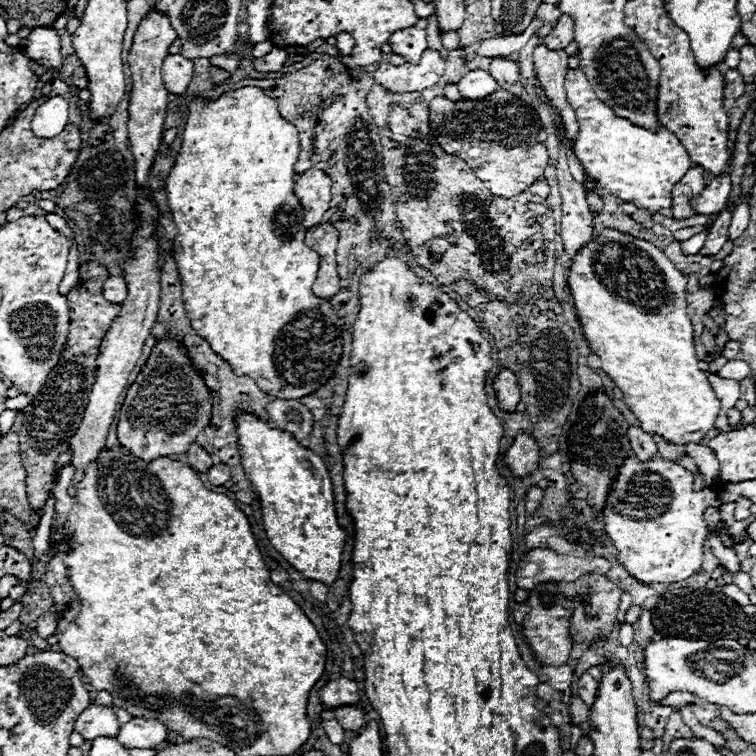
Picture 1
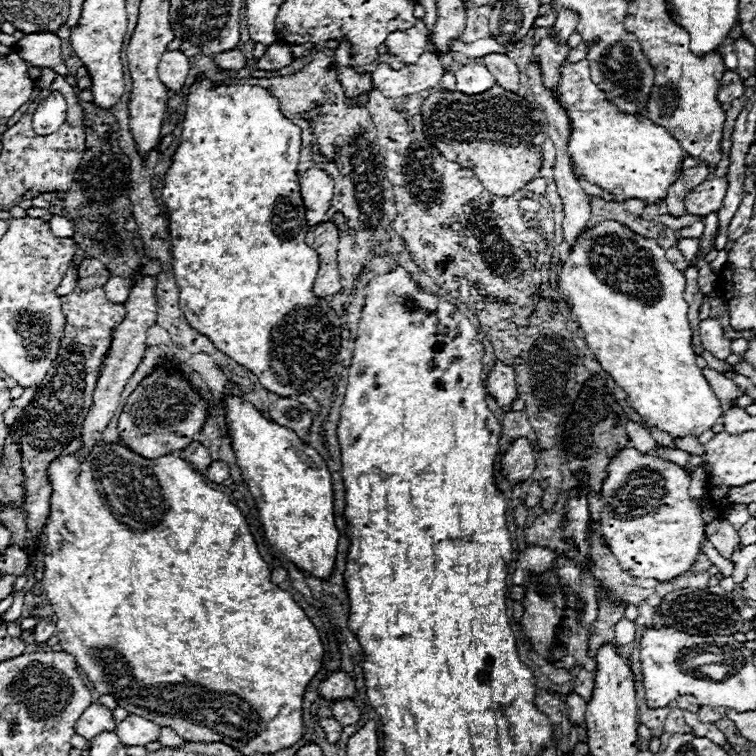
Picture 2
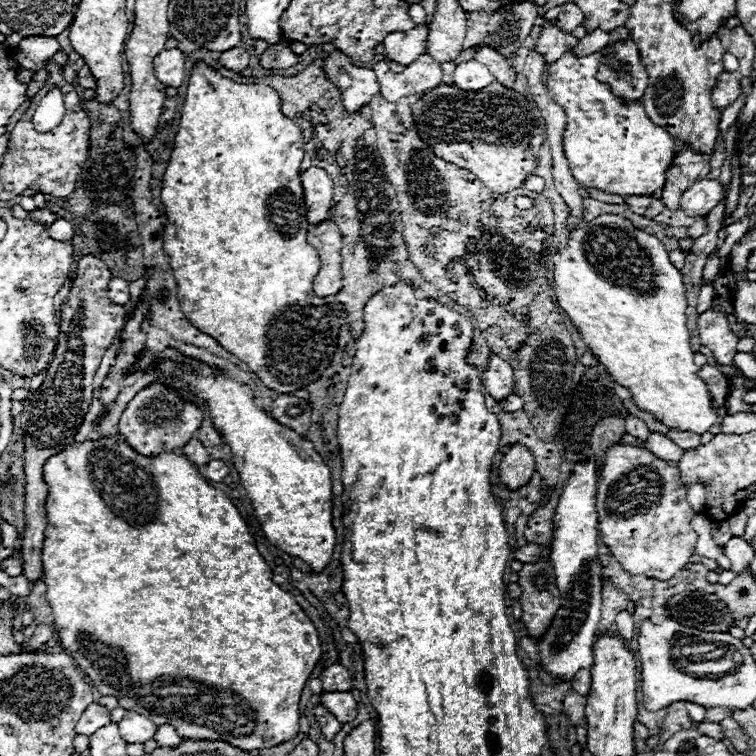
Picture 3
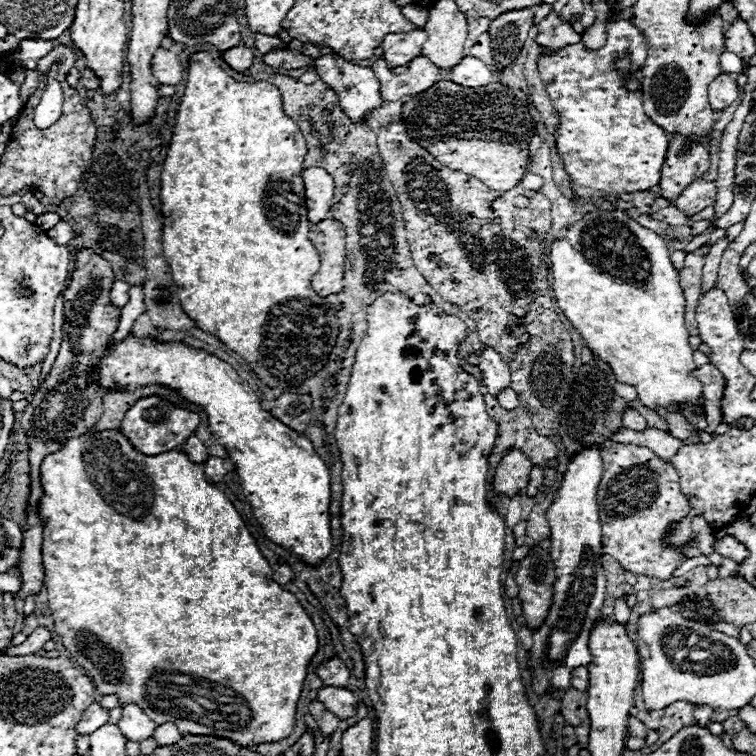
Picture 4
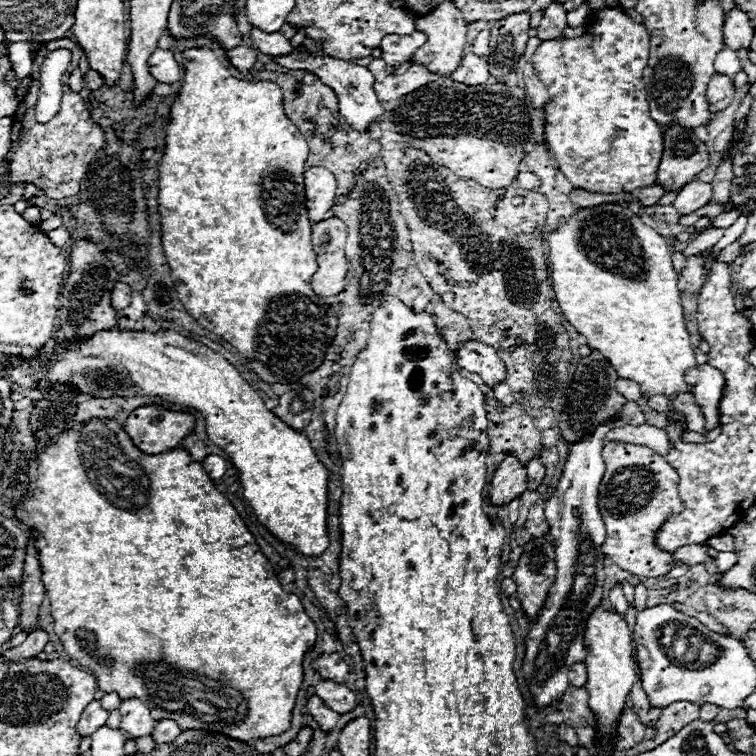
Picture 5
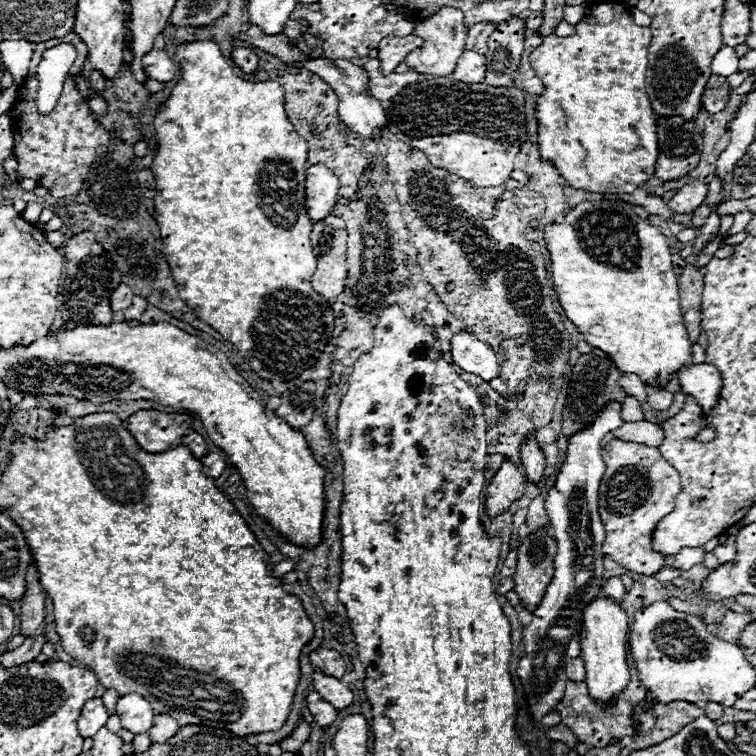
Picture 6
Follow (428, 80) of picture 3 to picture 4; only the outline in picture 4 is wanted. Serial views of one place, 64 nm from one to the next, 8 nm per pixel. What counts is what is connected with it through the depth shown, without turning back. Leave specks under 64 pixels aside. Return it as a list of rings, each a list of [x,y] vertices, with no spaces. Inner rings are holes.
[[[422,56],[412,60],[404,74],[390,72],[382,58],[372,64],[372,70],[380,82],[380,96],[384,102],[396,102],[402,96],[424,92],[426,88],[440,80],[440,70],[436,70],[436,66]]]

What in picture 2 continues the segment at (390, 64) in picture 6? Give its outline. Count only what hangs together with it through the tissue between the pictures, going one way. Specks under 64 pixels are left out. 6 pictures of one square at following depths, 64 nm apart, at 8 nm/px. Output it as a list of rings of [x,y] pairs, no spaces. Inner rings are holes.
[[[422,20],[416,22],[414,28],[408,28],[404,32],[392,32],[388,40],[384,42],[388,48],[388,54],[396,56],[404,64],[416,64],[420,54],[428,48],[428,30]]]

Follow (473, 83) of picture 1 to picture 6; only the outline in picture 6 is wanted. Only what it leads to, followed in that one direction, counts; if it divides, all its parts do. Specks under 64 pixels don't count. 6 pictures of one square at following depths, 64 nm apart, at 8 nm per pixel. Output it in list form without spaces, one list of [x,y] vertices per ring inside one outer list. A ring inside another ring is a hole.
[[[464,50],[464,54],[458,60],[456,72],[452,72],[452,78],[466,84],[478,84],[484,82],[484,74],[486,74],[484,56],[474,50]]]

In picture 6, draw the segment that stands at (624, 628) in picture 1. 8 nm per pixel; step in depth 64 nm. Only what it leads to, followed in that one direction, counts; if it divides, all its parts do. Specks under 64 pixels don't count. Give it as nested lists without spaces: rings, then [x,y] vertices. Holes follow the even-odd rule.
[[[612,576],[612,578],[606,580],[606,584],[602,586],[600,592],[602,592],[604,596],[614,598],[616,602],[622,602],[622,596],[624,596],[624,584],[622,584],[622,580],[620,580],[618,576]]]

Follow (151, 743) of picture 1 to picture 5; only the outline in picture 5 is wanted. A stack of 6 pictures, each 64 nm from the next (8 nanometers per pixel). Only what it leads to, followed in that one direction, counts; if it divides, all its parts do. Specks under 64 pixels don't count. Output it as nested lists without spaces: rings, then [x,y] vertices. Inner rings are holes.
[[[138,698],[122,700],[118,710],[122,716],[122,722],[120,722],[122,732],[130,734],[132,738],[148,736],[152,732],[154,718],[150,716],[150,708],[142,700],[138,700]]]

